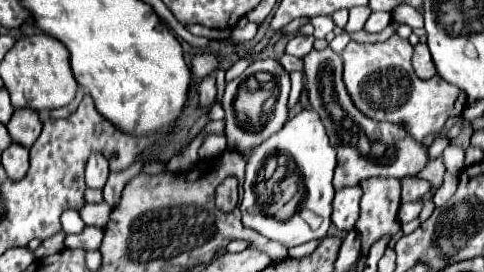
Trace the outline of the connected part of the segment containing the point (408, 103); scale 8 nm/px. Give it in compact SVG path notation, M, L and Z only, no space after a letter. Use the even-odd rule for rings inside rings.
M397 35L377 45L351 41L345 47L343 81L353 105L363 115L375 121L403 123L411 135L423 135L425 139L429 133L439 133L449 117L462 114L467 96L457 85L443 81L439 75L427 81L419 79L411 67L411 55L413 45L407 39L399 39ZM373 85L377 85L375 93Z

